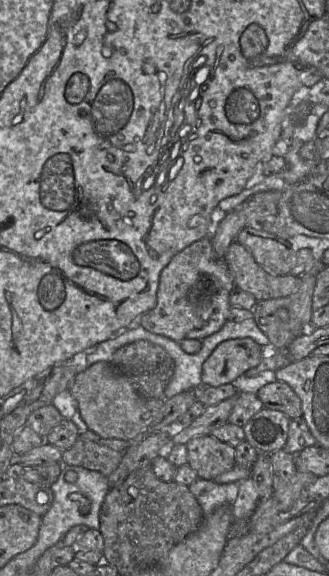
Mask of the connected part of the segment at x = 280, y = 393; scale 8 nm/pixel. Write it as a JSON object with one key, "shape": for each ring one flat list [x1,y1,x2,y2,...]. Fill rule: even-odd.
{"shape":[[274,381,269,383,257,392,266,409,279,411,290,417,291,419,301,419,302,403,294,390,283,381]]}

